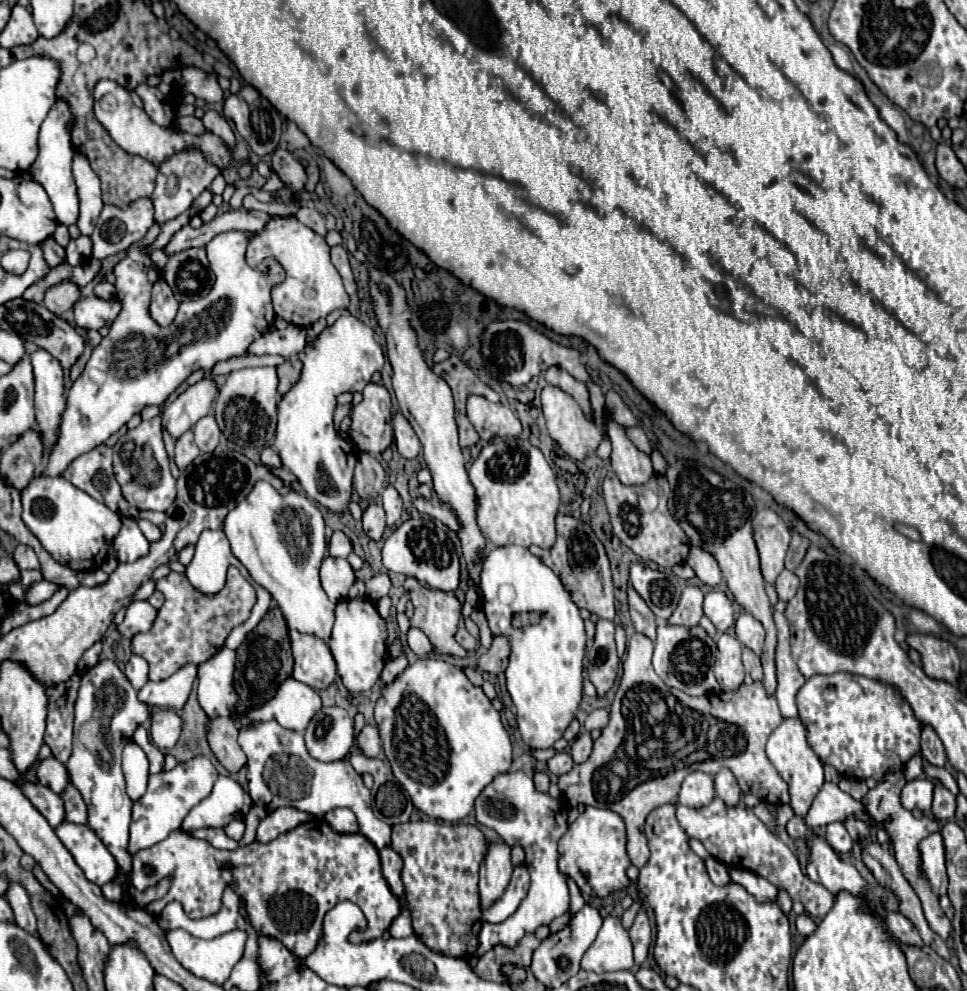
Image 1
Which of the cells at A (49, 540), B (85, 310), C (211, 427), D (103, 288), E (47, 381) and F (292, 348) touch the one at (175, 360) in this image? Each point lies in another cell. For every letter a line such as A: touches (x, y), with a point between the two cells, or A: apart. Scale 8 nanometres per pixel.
A: touches (48, 475)
B: touches (118, 313)
C: apart
D: touches (115, 291)
E: touches (60, 420)
F: touches (258, 338)

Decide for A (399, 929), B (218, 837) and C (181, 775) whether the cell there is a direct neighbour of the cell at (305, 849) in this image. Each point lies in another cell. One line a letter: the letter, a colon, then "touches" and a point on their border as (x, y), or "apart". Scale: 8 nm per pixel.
A: touches (395, 917)
B: touches (213, 845)
C: touches (157, 842)

